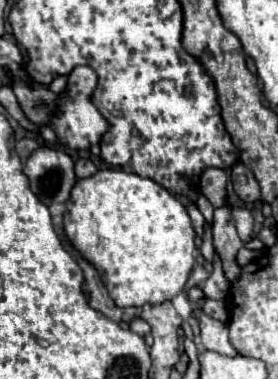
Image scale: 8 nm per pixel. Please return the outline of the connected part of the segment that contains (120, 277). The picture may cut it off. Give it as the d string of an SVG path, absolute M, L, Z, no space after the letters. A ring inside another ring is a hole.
M102 169L74 183L74 191L70 191L70 199L66 201L64 231L72 247L98 269L118 307L142 307L146 303L156 305L170 301L184 291L196 261L196 233L186 207L156 181L122 169Z

